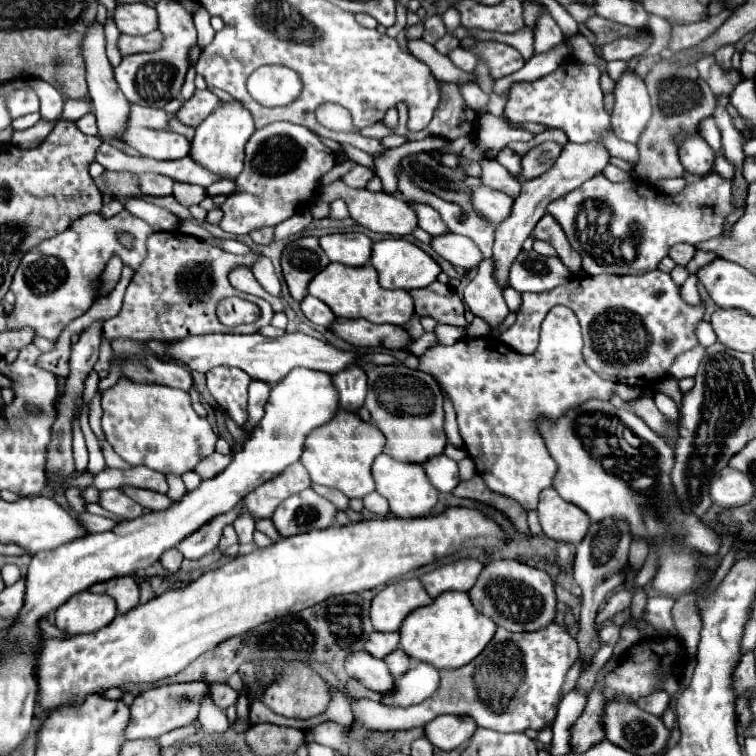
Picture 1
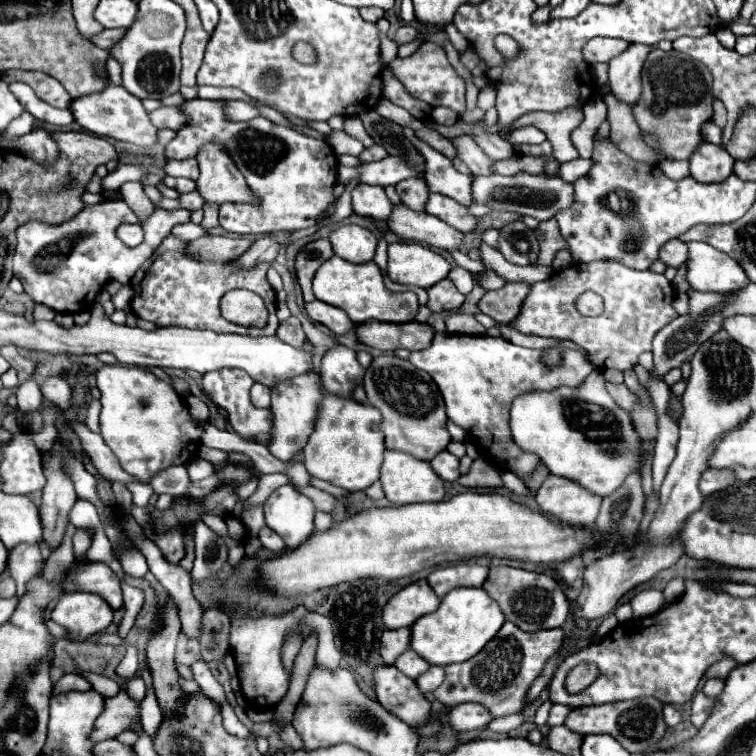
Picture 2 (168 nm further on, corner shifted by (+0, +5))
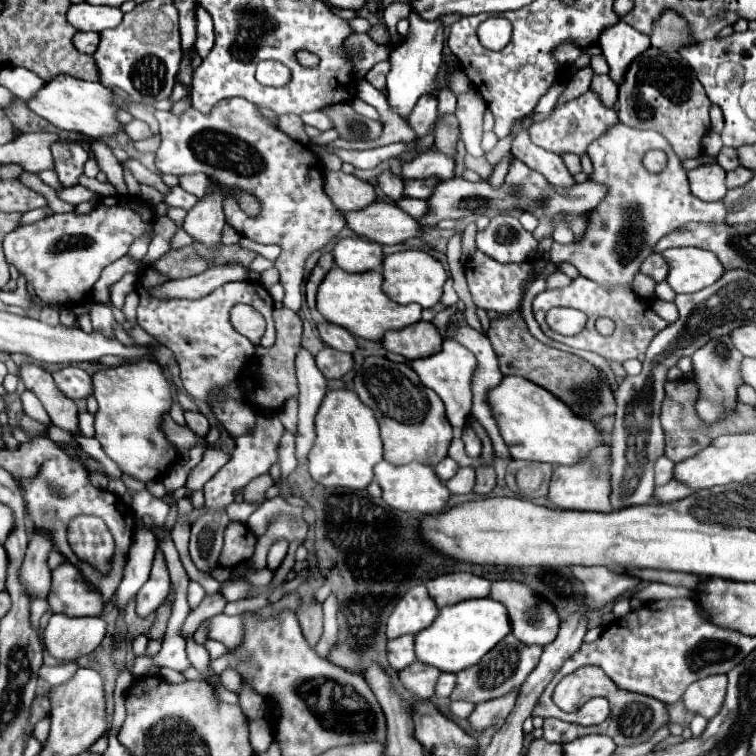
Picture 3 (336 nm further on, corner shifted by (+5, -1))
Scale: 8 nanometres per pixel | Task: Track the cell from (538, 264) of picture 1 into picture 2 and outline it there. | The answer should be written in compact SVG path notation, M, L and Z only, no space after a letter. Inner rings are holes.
M512 221L500 229L498 251L514 265L536 265L538 239L534 229L526 227L524 221Z

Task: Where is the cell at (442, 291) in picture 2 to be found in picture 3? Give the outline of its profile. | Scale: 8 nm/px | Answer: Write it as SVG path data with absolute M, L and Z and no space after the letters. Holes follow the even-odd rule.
M449 277L447 283L445 283L445 289L443 289L441 305L445 305L445 307L453 307L457 301L459 301L459 297L457 297L457 293L453 291L453 281L451 281L451 277Z

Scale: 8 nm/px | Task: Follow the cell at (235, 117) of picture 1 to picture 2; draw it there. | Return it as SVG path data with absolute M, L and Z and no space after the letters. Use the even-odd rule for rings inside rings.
M208 143L196 159L200 163L196 191L202 195L204 203L256 203L254 191L250 191L244 175L240 175L232 159L228 159L224 147Z

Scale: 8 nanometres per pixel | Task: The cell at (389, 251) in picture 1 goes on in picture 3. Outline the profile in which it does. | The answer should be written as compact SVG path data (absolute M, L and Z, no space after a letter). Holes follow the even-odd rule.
M399 251L383 257L383 293L395 303L419 303L423 309L439 303L447 273L443 265L425 251Z

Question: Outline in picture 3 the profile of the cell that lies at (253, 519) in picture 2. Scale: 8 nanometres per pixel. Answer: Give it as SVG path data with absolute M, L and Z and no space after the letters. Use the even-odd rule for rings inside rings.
M259 475L253 481L249 481L249 485L243 491L243 501L247 503L257 503L261 505L265 501L265 491L273 485L271 475Z

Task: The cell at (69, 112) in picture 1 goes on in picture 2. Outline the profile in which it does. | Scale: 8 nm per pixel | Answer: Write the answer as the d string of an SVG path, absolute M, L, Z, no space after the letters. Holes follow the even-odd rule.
M12 69L12 71L6 71L6 73L2 75L2 81L4 81L4 79L6 79L6 83L12 83L12 81L24 81L24 83L28 83L28 85L36 91L36 95L38 95L40 99L44 99L46 103L50 103L52 107L64 109L64 107L68 107L68 103L72 101L70 95L62 89L62 85L60 85L56 79L52 79L50 75L46 75L46 73Z

